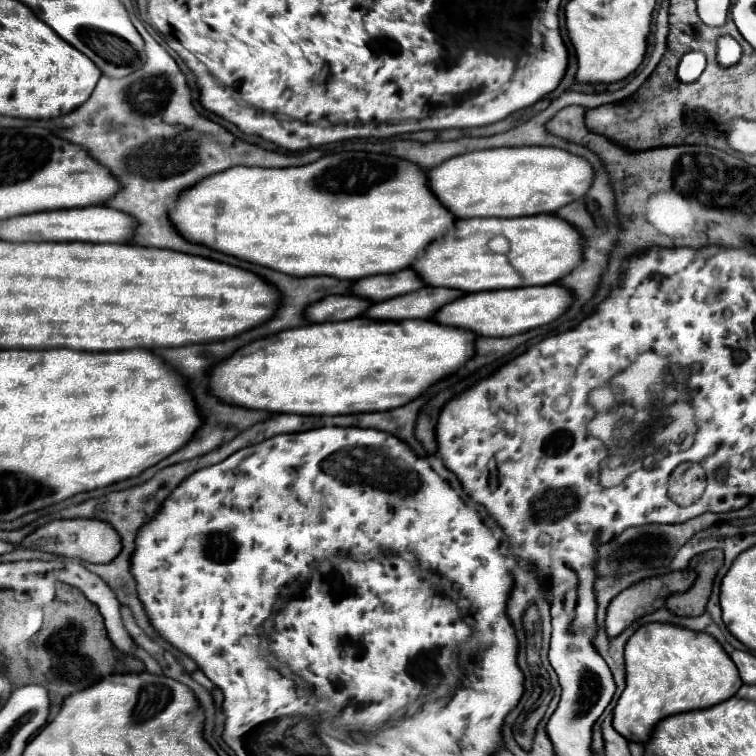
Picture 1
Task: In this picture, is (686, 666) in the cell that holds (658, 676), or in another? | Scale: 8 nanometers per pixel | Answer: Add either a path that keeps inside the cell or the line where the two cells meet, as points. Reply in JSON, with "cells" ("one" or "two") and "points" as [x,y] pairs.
{"cells":"one","points":[[672,665]]}

